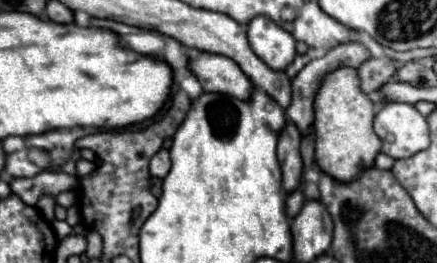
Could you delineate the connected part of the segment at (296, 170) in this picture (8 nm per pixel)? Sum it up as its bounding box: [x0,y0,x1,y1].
[277,123,303,193]

